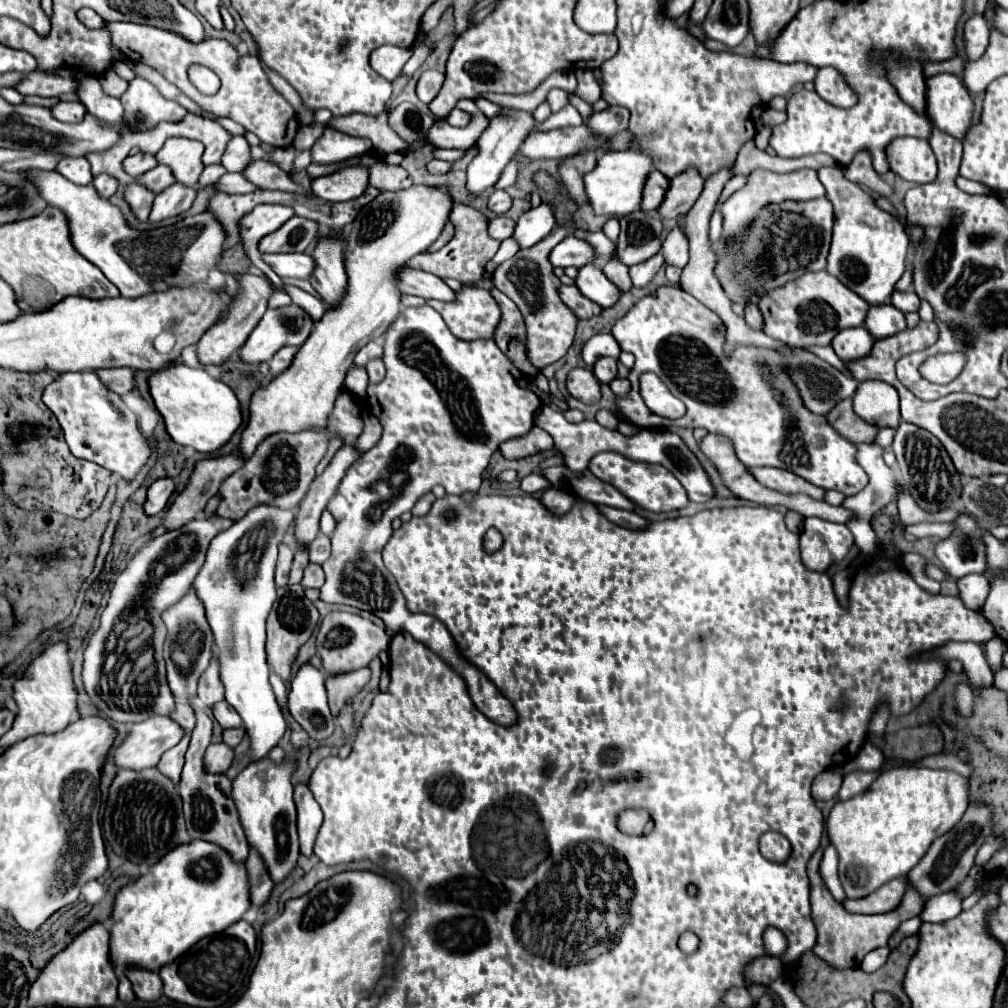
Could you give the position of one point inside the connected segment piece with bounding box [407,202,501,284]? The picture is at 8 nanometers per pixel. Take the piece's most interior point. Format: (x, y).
(464, 258)

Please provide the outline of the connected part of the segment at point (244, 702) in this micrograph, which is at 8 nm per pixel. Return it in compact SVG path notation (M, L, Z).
M253 508L253 512L211 542L207 560L193 582L213 630L215 656L219 662L219 678L225 688L225 700L239 714L245 736L249 738L249 762L267 758L287 730L281 708L269 684L269 666L265 660L265 620L277 598L277 586L273 580L277 546L291 524L291 510Z

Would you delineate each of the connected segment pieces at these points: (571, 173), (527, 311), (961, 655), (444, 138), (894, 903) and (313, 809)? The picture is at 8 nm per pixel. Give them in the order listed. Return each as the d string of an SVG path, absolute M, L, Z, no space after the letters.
M585 152L581 156L571 156L569 160L563 160L561 164L561 178L569 190L571 202L577 208L581 208L587 202L587 194L585 194L585 184L583 184L583 176L587 172L591 172L597 164L597 156L593 152Z
M559 226L549 236L545 236L537 246L519 250L517 256L507 260L493 272L495 288L499 288L503 294L507 294L523 314L525 328L527 328L525 354L527 354L529 362L541 370L567 354L569 346L573 344L575 328L579 322L579 318L573 312L569 312L569 308L565 308L565 304L561 304L561 298L559 298L561 280L553 274L553 266L549 262L551 250L561 240L565 240L569 234L571 234L571 226Z
M949 642L945 644L939 652L945 660L961 660L967 676L975 680L975 684L991 684L993 682L993 672L983 656L983 650L979 644L961 644L961 642Z
M461 99L456 105L466 107L466 112L472 117L469 124L463 128L453 128L445 120L437 120L433 128L429 130L429 144L437 148L461 148L461 150L469 150L477 146L479 136L489 126L489 118L477 108L472 100Z
M903 876L897 880L889 880L889 884L881 886L877 892L873 892L873 896L865 896L865 900L845 900L843 906L847 908L847 912L853 912L853 914L891 912L901 904L907 888L909 888L909 880L907 876Z
M307 784L295 786L293 800L297 806L297 832L299 832L299 842L301 842L301 854L309 858L313 854L313 844L321 828L323 812L319 804L315 802L313 794L309 792Z

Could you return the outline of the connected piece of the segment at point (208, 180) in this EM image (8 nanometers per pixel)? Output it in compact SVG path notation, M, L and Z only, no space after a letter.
M222 164L206 166L199 178L198 183L201 187L214 185L219 180L219 178L226 172L227 170Z

